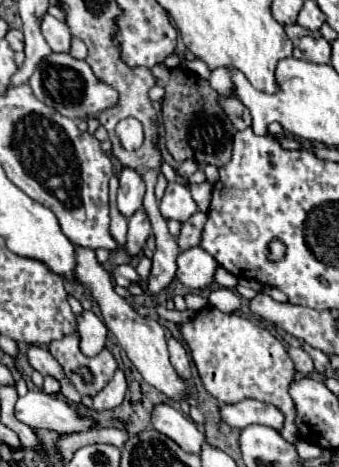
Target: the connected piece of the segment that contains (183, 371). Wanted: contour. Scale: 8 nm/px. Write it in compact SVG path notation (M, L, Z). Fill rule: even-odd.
M171 337L171 339L167 339L167 345L169 345L169 353L171 353L173 367L177 369L177 373L183 379L189 379L189 375L191 375L190 359L187 357L187 351L185 351L183 343L179 339Z

